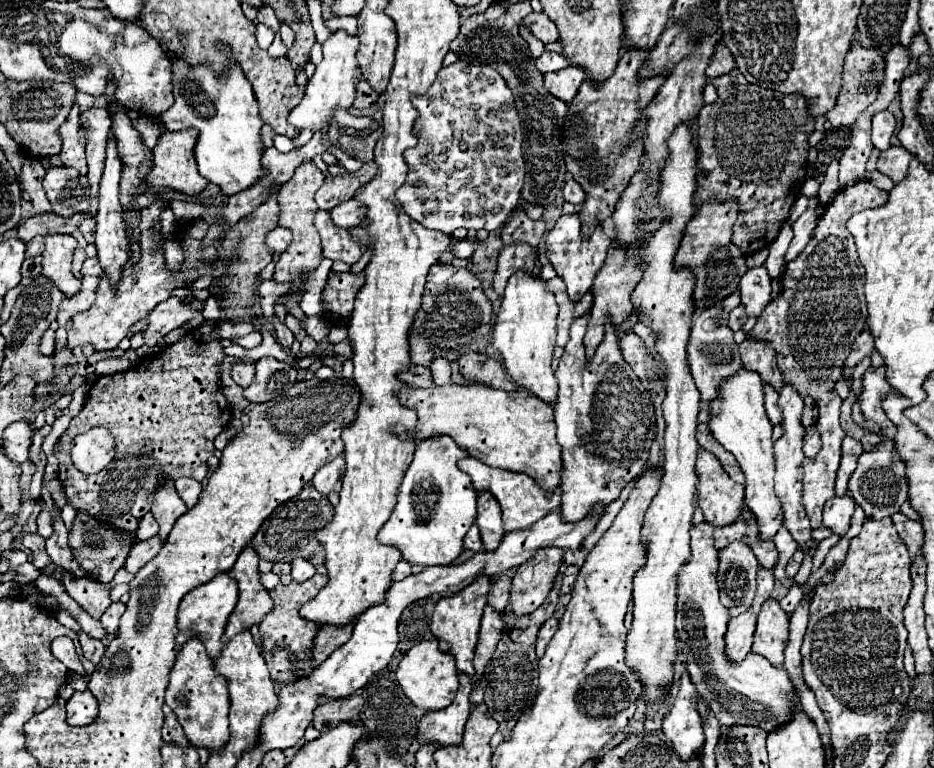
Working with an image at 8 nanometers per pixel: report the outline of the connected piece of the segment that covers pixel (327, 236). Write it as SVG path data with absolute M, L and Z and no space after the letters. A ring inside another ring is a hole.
M318 210L316 218L314 218L314 226L322 238L322 254L324 258L330 260L342 260L346 264L356 264L362 256L364 250L360 250L360 246L356 246L356 242L352 242L348 238L348 230L338 228L332 224L330 214L326 210Z

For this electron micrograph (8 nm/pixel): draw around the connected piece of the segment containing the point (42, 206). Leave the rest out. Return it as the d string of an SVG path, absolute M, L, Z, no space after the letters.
M22 164L22 170L20 170L20 188L24 192L28 192L32 204L34 204L34 210L36 214L40 212L48 212L50 210L50 202L42 190L42 178L44 178L46 170L42 164Z

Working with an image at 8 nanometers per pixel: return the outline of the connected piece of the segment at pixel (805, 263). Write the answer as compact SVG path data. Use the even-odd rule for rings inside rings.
M866 180L844 186L832 198L832 202L826 206L824 214L820 216L818 226L814 230L814 238L806 244L806 248L798 254L796 260L786 264L786 270L780 278L780 282L782 282L780 296L764 308L756 326L750 332L750 336L766 340L766 342L772 344L772 348L778 354L778 368L780 368L784 380L792 382L796 386L796 390L800 390L802 396L812 396L814 402L816 402L816 408L820 412L818 422L816 422L816 430L822 436L822 450L816 458L804 458L804 462L802 462L802 468L804 468L802 504L806 508L806 514L810 518L812 528L822 526L824 502L834 496L834 480L836 480L836 470L838 470L838 464L840 464L840 446L842 446L842 440L844 440L844 430L840 428L840 422L838 422L842 398L834 392L834 382L842 376L844 360L848 358L852 338L856 338L858 330L866 326L866 316L868 316L866 300L864 300L864 266L858 260L854 238L846 230L846 220L860 210L876 208L876 206L884 204L886 198L888 198L886 190L872 186Z

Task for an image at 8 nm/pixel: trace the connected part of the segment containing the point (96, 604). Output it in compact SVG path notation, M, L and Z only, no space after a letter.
M56 566L56 574L60 574L66 592L68 592L92 618L100 618L100 616L106 612L106 608L112 604L112 600L110 600L110 590L112 590L116 584L130 582L130 580L134 578L134 576L128 574L124 568L116 574L116 578L114 578L110 584L102 584L102 582L92 580L92 578L80 578L80 576L64 570L62 566Z

